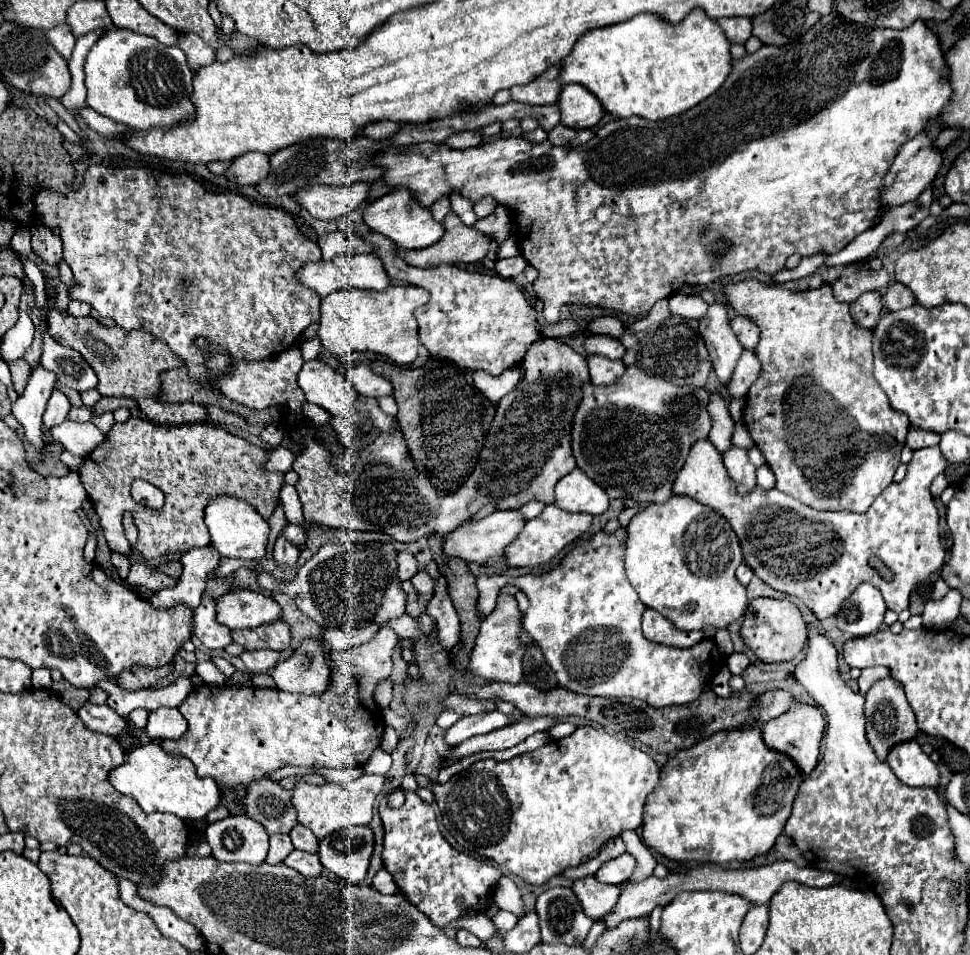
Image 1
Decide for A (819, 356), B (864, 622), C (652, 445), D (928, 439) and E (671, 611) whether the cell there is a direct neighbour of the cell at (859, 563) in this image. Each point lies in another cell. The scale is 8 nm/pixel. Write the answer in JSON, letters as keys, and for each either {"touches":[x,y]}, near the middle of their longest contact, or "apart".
{"A":{"touches":[830,510]},"B":{"touches":[857,587]},"C":{"touches":[684,462]},"D":{"touches":[925,447]},"E":{"touches":[720,515]}}

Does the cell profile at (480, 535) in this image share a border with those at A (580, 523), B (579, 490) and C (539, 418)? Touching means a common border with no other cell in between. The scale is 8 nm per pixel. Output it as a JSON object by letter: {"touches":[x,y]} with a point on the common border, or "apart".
{"A":{"touches":[510,543]},"B":"apart","C":{"touches":[458,526]}}

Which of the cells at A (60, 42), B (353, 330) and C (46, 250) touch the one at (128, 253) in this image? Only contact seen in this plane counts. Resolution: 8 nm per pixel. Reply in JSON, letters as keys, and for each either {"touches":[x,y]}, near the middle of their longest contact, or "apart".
{"A":"apart","B":{"touches":[319,310]},"C":{"touches":[62,245]}}

